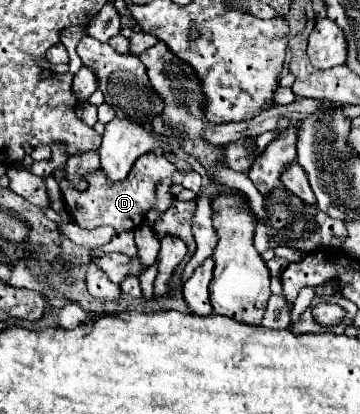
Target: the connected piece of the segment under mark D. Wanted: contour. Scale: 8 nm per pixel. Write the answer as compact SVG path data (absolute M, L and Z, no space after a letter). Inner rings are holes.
M152 153L152 155L142 155L142 159L138 159L138 163L134 163L130 175L120 183L110 183L110 181L106 181L102 171L96 171L88 177L90 181L88 181L86 191L74 191L74 187L64 179L64 169L56 171L54 177L60 183L68 213L76 219L76 223L82 229L96 229L102 225L110 225L120 233L120 231L132 231L144 223L146 213L154 205L154 199L156 199L156 195L154 195L156 183L164 177L170 177L174 171L176 171L176 167L166 157L156 157Z

